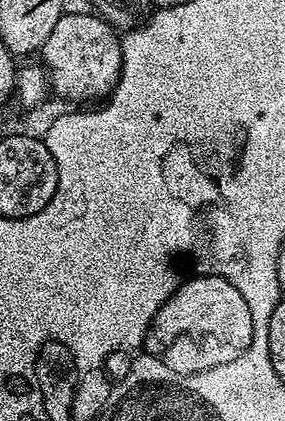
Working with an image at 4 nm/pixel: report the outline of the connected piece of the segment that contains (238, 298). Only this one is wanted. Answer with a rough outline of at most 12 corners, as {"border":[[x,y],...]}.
{"border":[[178,270],[144,347],[175,372],[254,344],[254,312],[222,272]]}

